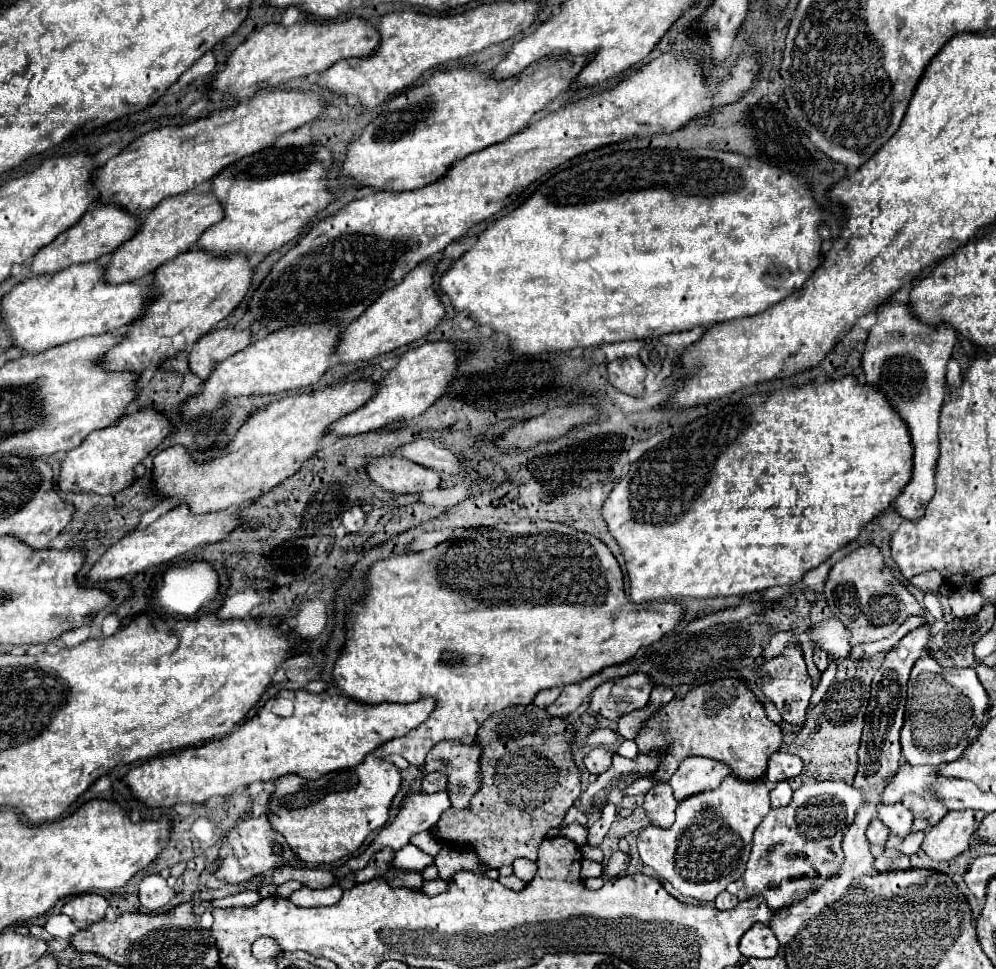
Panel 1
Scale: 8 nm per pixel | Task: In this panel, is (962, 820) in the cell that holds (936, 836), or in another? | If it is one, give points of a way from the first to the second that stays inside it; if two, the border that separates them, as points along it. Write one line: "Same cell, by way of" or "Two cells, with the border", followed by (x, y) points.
Same cell, by way of (948, 827)

